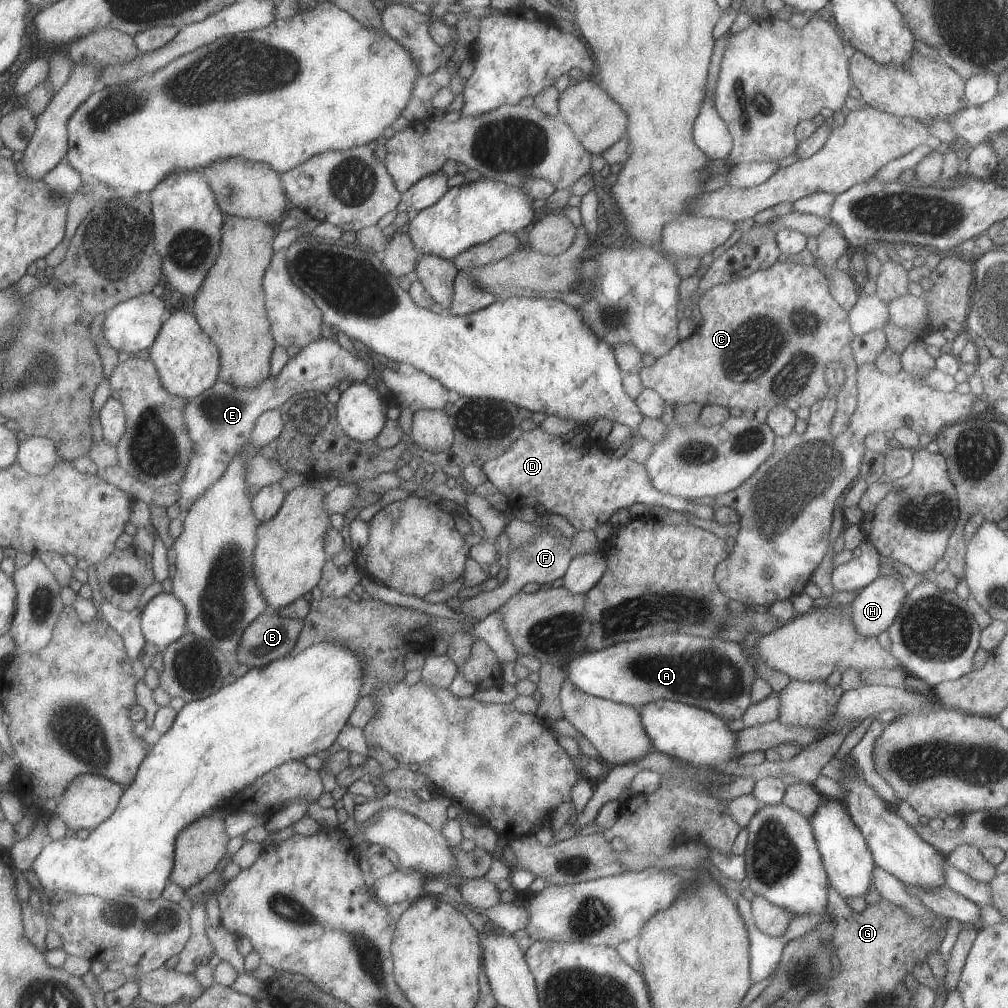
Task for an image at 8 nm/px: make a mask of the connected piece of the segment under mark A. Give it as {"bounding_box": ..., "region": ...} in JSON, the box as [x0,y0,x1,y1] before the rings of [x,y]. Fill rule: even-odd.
{"bounding_box":[563,633,757,722],"region":[[[685,633],[623,641],[600,651],[585,650],[563,668],[567,679],[594,697],[638,708],[649,701],[669,699],[709,711],[726,722],[742,718],[751,704],[751,685],[757,678],[739,643]]]}

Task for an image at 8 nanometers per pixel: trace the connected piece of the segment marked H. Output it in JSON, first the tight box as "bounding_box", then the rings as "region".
{"bounding_box":[849,577,907,637],"region":[[[875,577],[849,603],[850,617],[856,631],[864,637],[876,637],[886,631],[897,616],[907,593],[897,577]]]}

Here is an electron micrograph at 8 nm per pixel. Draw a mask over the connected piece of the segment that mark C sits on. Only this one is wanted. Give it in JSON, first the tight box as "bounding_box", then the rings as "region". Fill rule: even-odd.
{"bounding_box":[638,260,858,416],"region":[[[789,260],[782,263],[775,261],[769,268],[756,270],[745,278],[739,278],[725,284],[712,286],[709,291],[704,292],[698,298],[697,308],[699,308],[701,314],[701,324],[697,326],[696,330],[682,341],[678,340],[677,344],[675,344],[669,352],[666,352],[663,356],[658,356],[653,364],[648,367],[643,366],[638,372],[641,384],[644,388],[657,392],[667,404],[676,408],[679,405],[687,405],[691,404],[691,402],[695,402],[695,404],[699,404],[701,407],[705,405],[717,405],[725,407],[726,409],[739,408],[741,411],[755,411],[757,408],[767,408],[767,410],[769,410],[771,407],[782,406],[794,412],[797,408],[801,408],[801,406],[808,407],[816,400],[823,398],[826,393],[826,380],[830,376],[830,370],[835,366],[841,366],[844,370],[844,382],[834,395],[837,412],[849,416],[849,414],[856,409],[856,397],[858,396],[858,386],[856,385],[857,364],[851,355],[851,347],[849,347],[849,343],[854,337],[854,334],[849,326],[848,313],[846,313],[835,298],[831,296],[828,289],[828,282],[823,272],[815,265],[803,265],[801,263],[793,263]],[[783,368],[787,368],[787,374],[779,374],[779,370],[783,370]]]}

